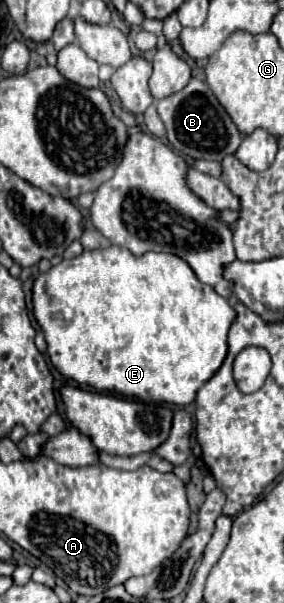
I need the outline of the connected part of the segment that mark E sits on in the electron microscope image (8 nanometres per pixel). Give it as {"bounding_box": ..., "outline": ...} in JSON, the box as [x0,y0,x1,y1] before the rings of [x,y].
{"bounding_box":[33,245,235,405],"outline":[[[111,245],[107,249],[95,249],[95,251],[83,251],[79,257],[71,261],[61,261],[59,265],[51,267],[47,273],[41,273],[33,281],[33,315],[45,335],[47,341],[47,353],[53,363],[53,367],[67,379],[77,381],[79,385],[89,385],[97,391],[109,391],[113,395],[123,397],[135,397],[141,401],[155,401],[155,403],[173,403],[173,405],[189,405],[197,389],[213,377],[213,373],[221,367],[225,355],[227,355],[227,329],[231,327],[235,319],[235,309],[215,293],[209,285],[203,285],[193,269],[179,257],[171,253],[145,253],[145,255],[133,255],[129,249]]]}

